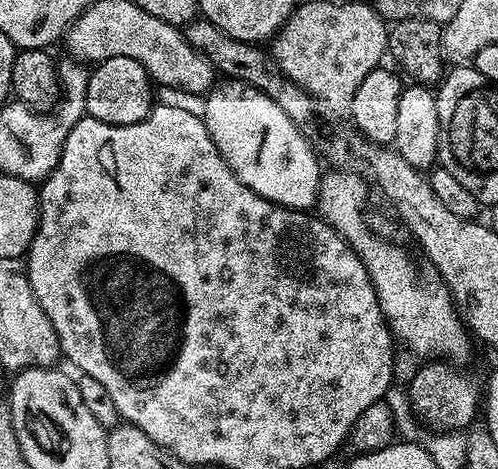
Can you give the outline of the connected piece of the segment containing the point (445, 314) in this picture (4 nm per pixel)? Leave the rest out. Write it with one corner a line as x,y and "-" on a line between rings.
334,168
323,173
322,182
318,185
317,213
322,221
334,229
334,231
349,244
360,256
368,276
372,280
372,288
376,288
376,300
382,309
382,315
390,326
390,332
399,343
402,342
414,354
419,354
422,360
445,360
451,364
463,364
470,358
470,342
472,335
454,302
454,295
441,281
433,280
422,290
422,282
418,279
418,270
414,262
398,246
393,246
386,238
370,231
366,218
362,213
366,210
366,197
372,194
367,179
361,173
350,168

